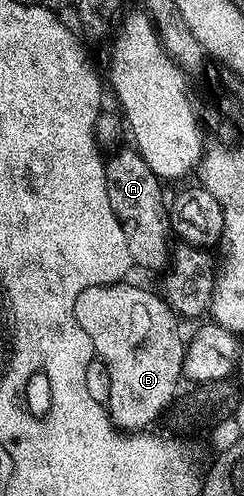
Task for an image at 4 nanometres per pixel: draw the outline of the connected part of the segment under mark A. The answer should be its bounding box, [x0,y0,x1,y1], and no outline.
[105,147,173,270]

